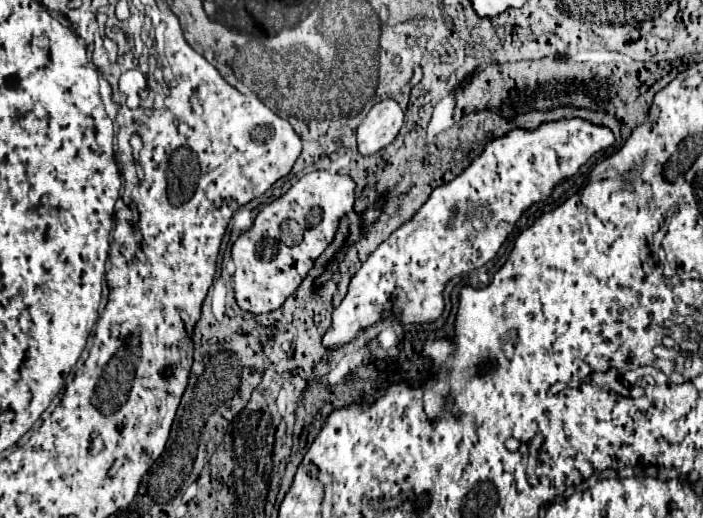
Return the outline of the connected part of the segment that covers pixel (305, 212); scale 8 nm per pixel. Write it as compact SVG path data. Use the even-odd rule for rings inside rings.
M315 170L295 182L283 196L267 204L253 228L243 232L233 248L233 290L241 310L265 314L277 310L295 292L319 254L331 244L339 218L353 208L355 182L351 176Z

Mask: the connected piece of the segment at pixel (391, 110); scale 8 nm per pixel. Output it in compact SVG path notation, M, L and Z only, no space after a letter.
M391 98L377 102L365 116L363 124L357 128L359 154L371 156L381 148L389 146L399 134L401 126L403 126L401 106Z

